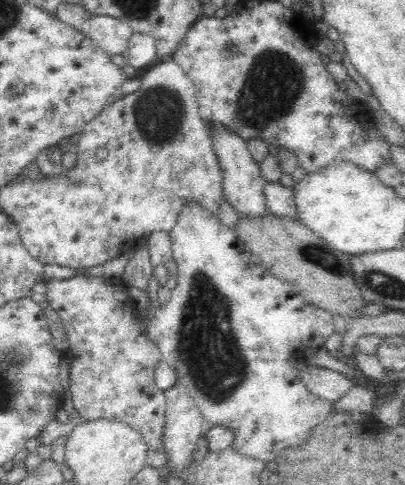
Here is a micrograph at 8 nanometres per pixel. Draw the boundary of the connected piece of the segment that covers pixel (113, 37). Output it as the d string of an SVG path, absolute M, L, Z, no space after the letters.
M92 16L87 24L88 36L110 56L127 51L133 32L126 22L110 16Z

